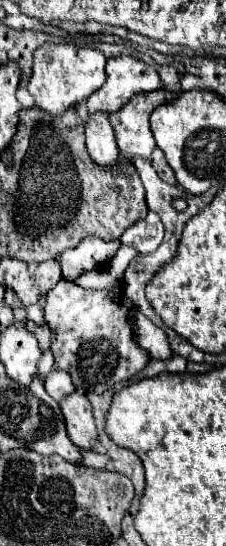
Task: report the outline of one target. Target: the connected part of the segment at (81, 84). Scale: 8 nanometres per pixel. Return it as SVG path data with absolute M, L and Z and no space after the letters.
M43 45L35 51L35 63L31 69L29 93L35 97L35 105L51 115L61 115L71 105L79 105L93 91L105 83L105 55L99 49L75 47L75 45Z

